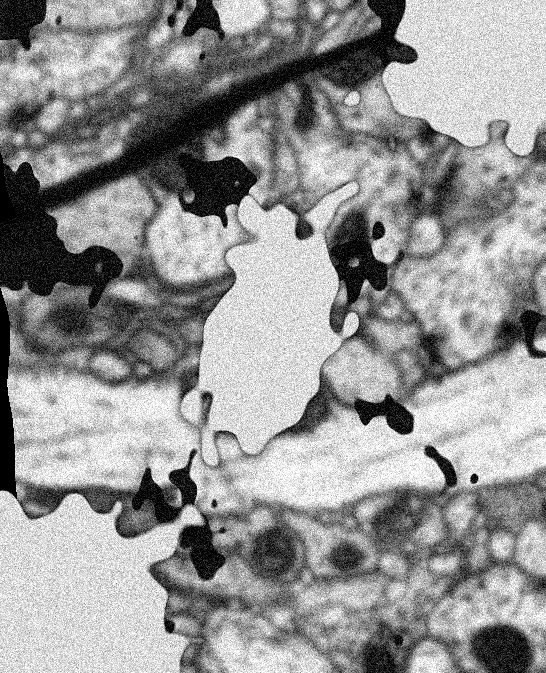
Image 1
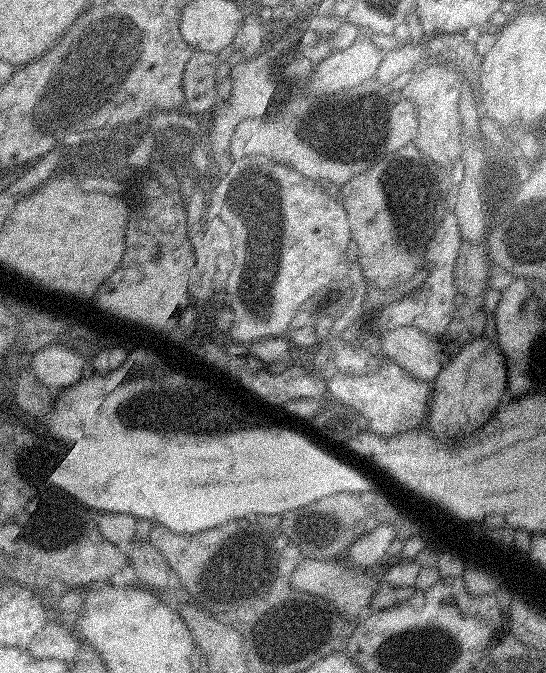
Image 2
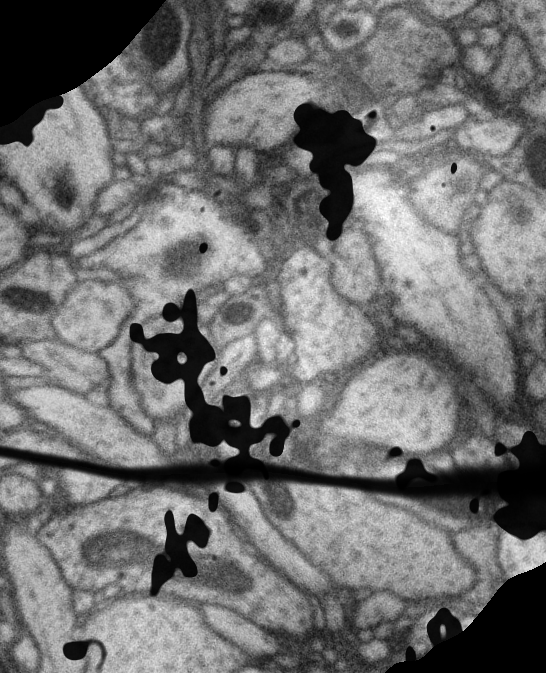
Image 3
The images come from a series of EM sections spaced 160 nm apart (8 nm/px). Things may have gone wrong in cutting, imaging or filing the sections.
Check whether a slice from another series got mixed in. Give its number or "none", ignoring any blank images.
none

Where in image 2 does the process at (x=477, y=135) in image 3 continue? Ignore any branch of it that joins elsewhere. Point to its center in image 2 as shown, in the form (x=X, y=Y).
(x=368, y=550)

